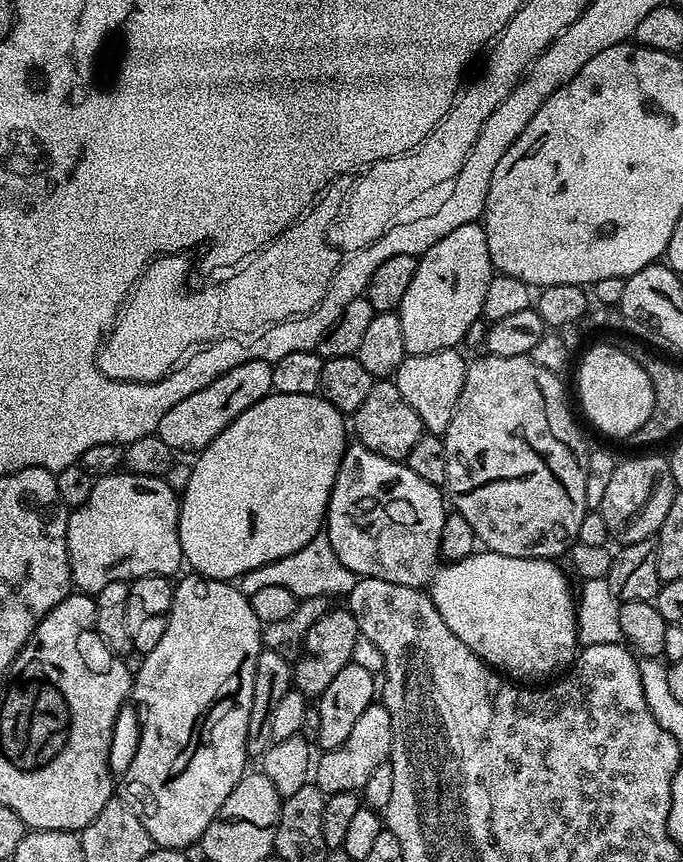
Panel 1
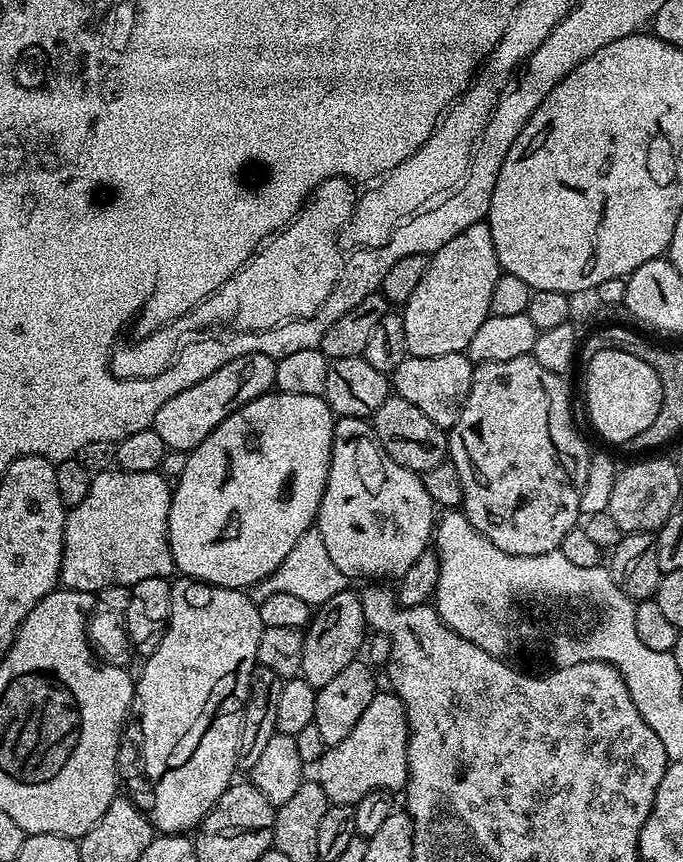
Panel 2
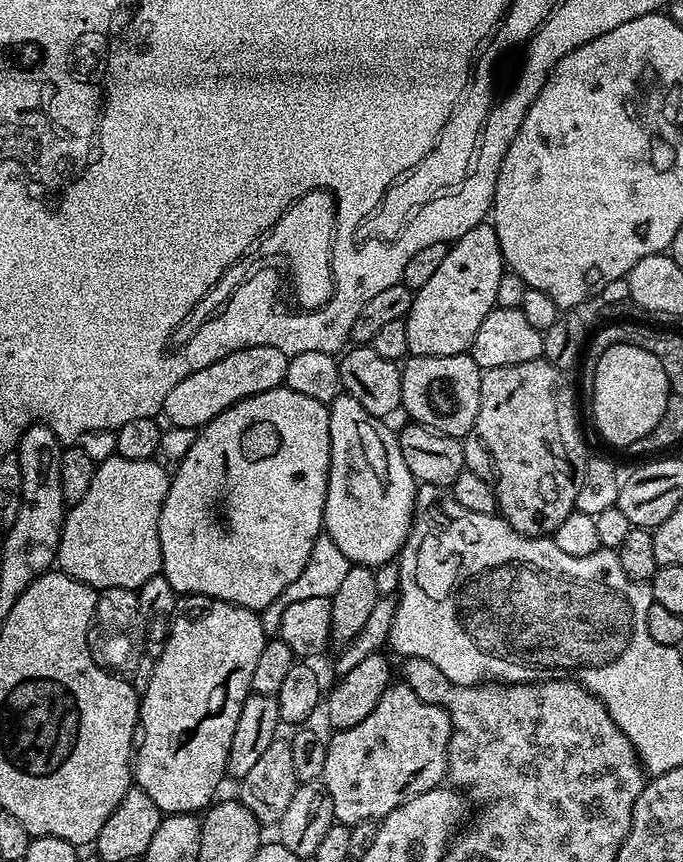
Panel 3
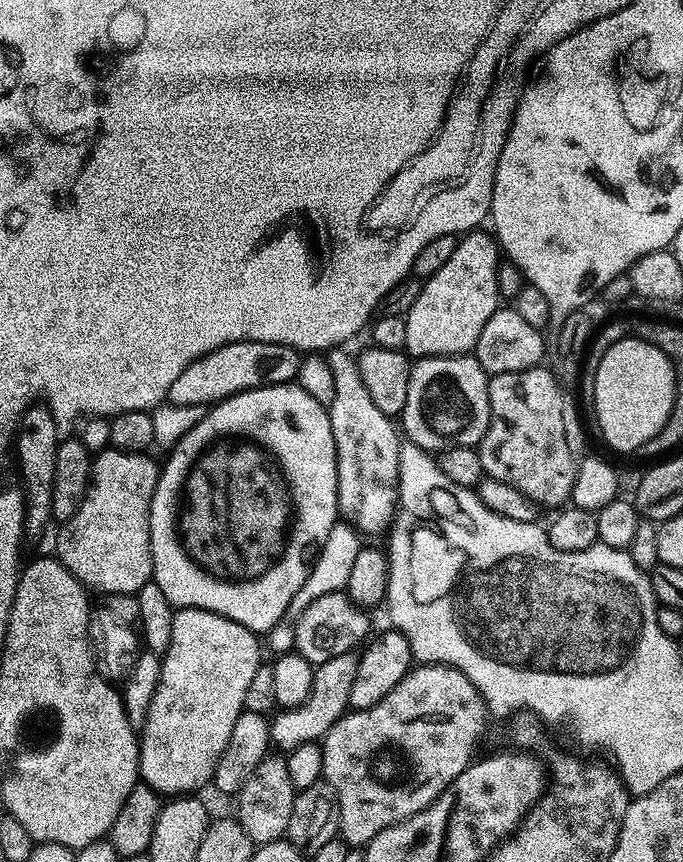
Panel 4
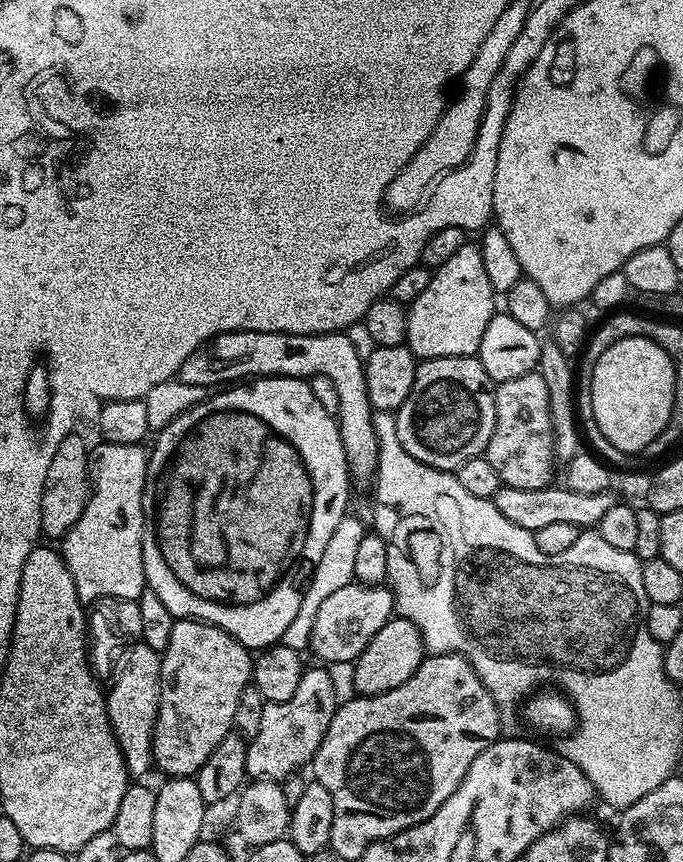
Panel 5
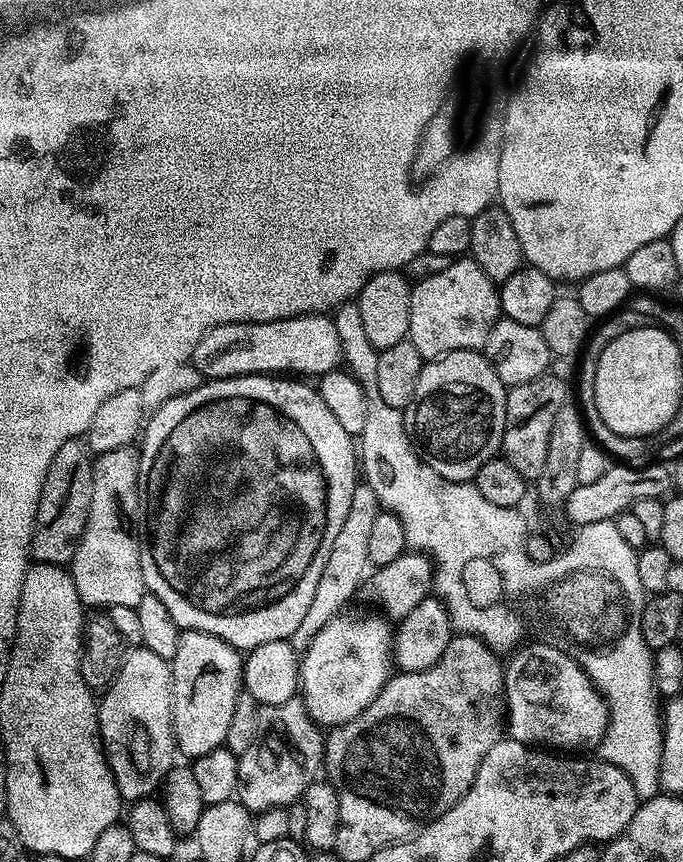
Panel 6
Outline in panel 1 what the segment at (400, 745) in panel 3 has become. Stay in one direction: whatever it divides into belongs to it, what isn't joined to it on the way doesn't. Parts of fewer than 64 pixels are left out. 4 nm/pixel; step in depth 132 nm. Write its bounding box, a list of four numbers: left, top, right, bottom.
[314,702,391,794]

